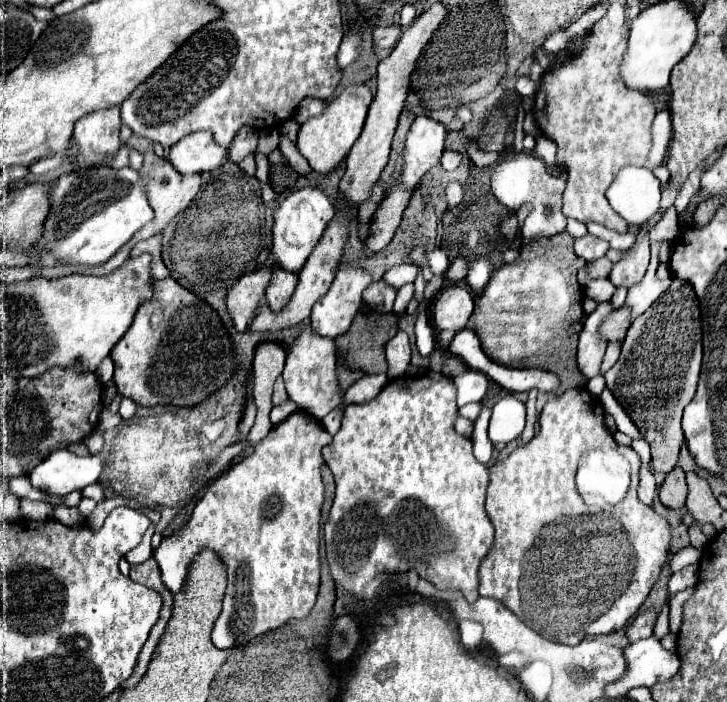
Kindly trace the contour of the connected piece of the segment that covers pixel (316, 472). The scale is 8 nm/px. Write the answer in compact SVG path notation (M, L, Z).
M300 410L282 424L274 426L274 430L254 446L250 456L208 486L208 492L194 508L188 524L174 536L164 538L154 550L162 582L172 594L182 588L186 568L192 562L192 556L202 548L208 546L226 564L228 588L222 612L212 628L212 644L220 650L242 646L260 634L280 628L288 620L306 618L316 602L320 584L320 518L324 504L324 484L320 478L324 458L320 450L332 440L324 426L316 422L316 418Z

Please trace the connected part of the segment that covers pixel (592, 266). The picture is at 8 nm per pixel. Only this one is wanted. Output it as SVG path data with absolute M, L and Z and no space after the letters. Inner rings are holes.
M600 258L600 260L590 262L590 264L588 264L588 270L590 270L590 276L592 276L592 278L600 278L600 276L608 276L608 274L610 274L610 266L612 266L610 260Z

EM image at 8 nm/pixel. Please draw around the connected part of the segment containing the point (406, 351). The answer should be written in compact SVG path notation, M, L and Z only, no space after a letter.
M398 332L388 344L386 344L386 362L388 362L388 378L394 380L402 376L410 364L410 342L408 334Z

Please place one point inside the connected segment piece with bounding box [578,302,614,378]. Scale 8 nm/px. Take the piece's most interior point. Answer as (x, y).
(591, 344)

